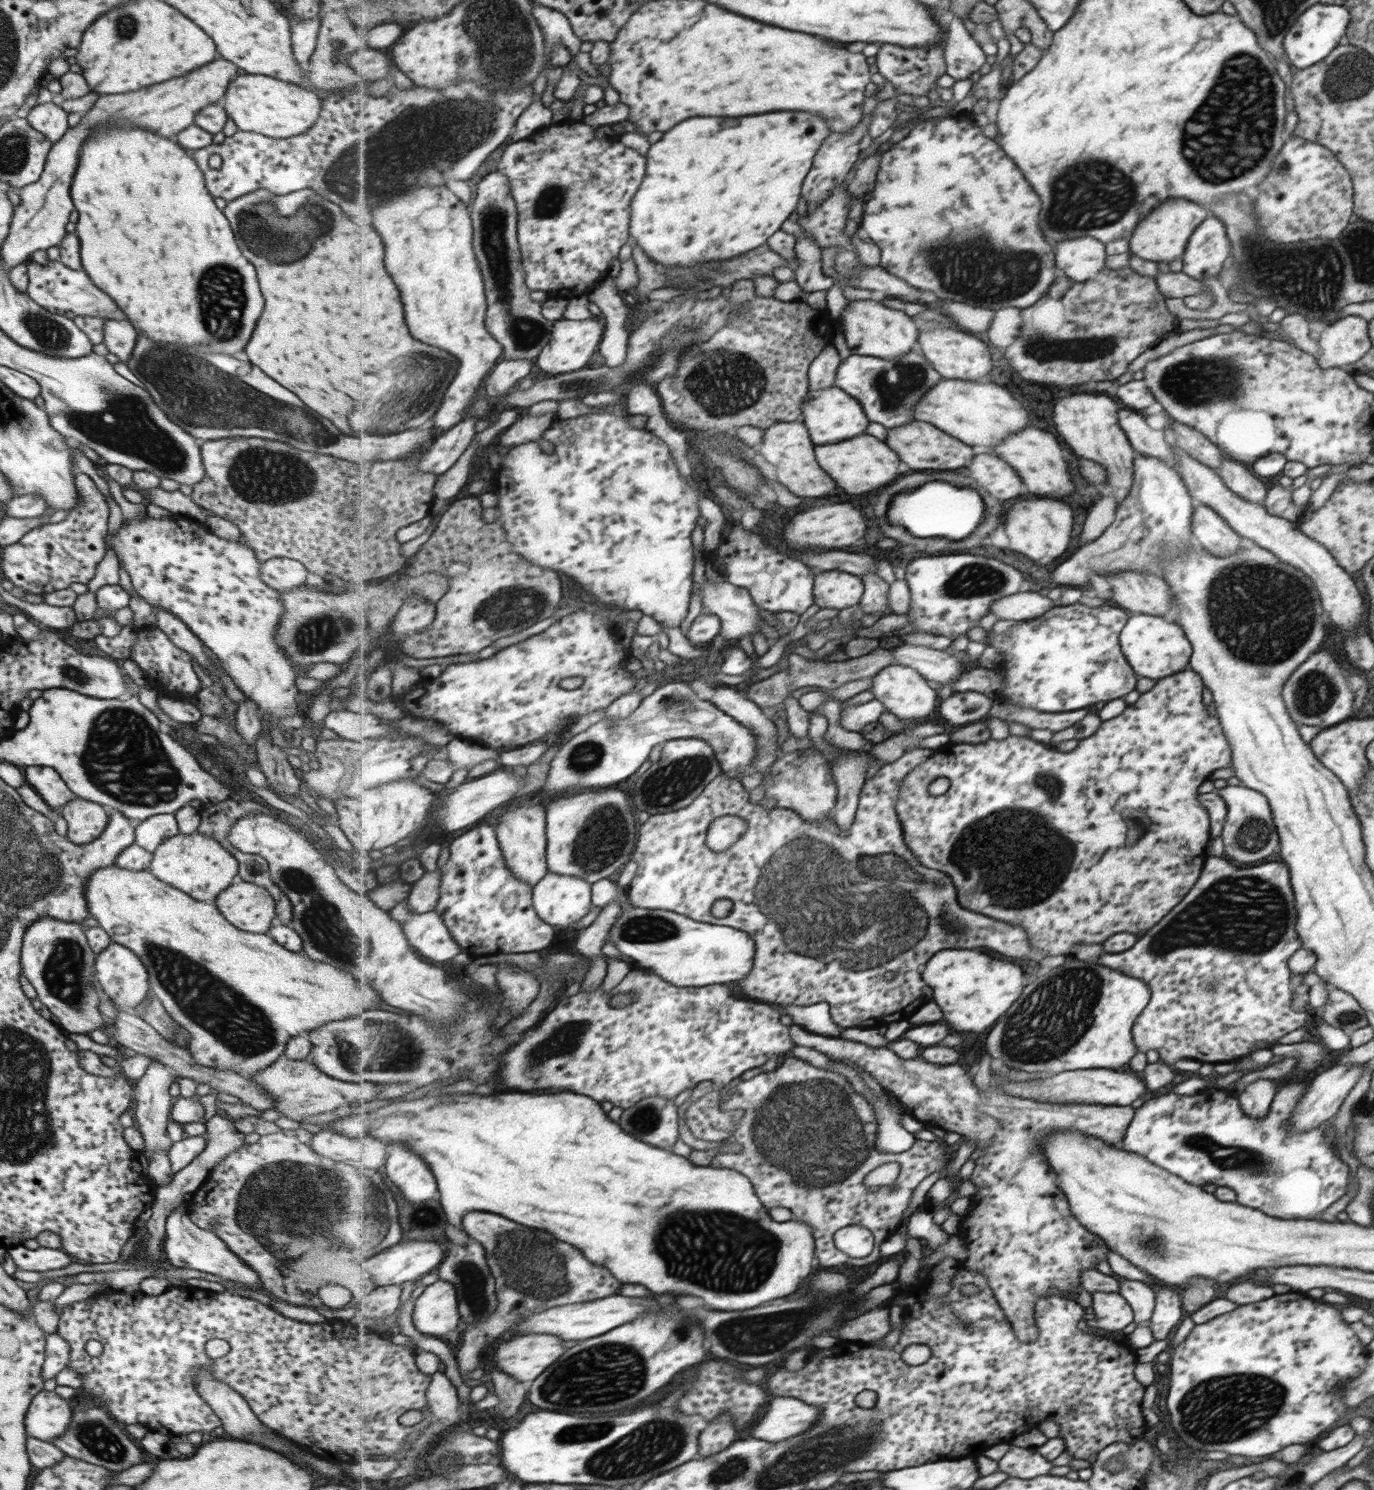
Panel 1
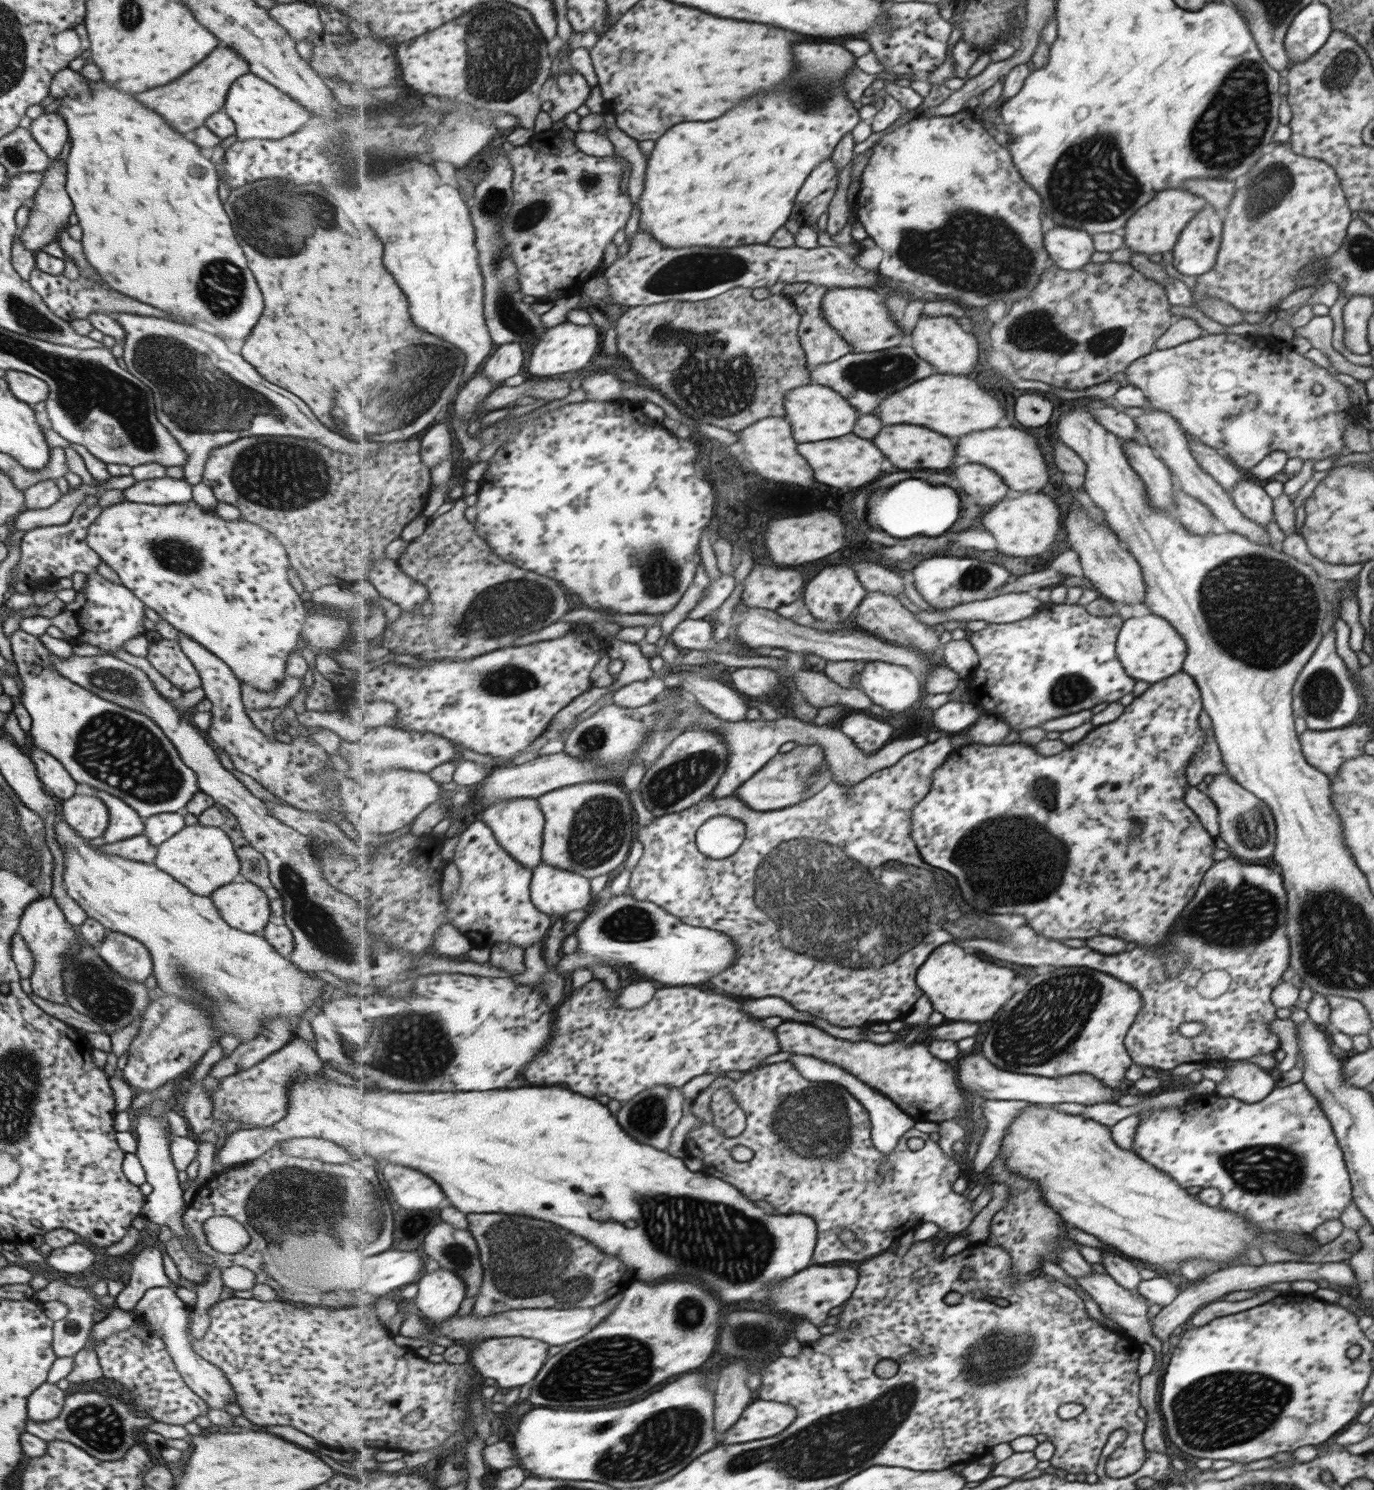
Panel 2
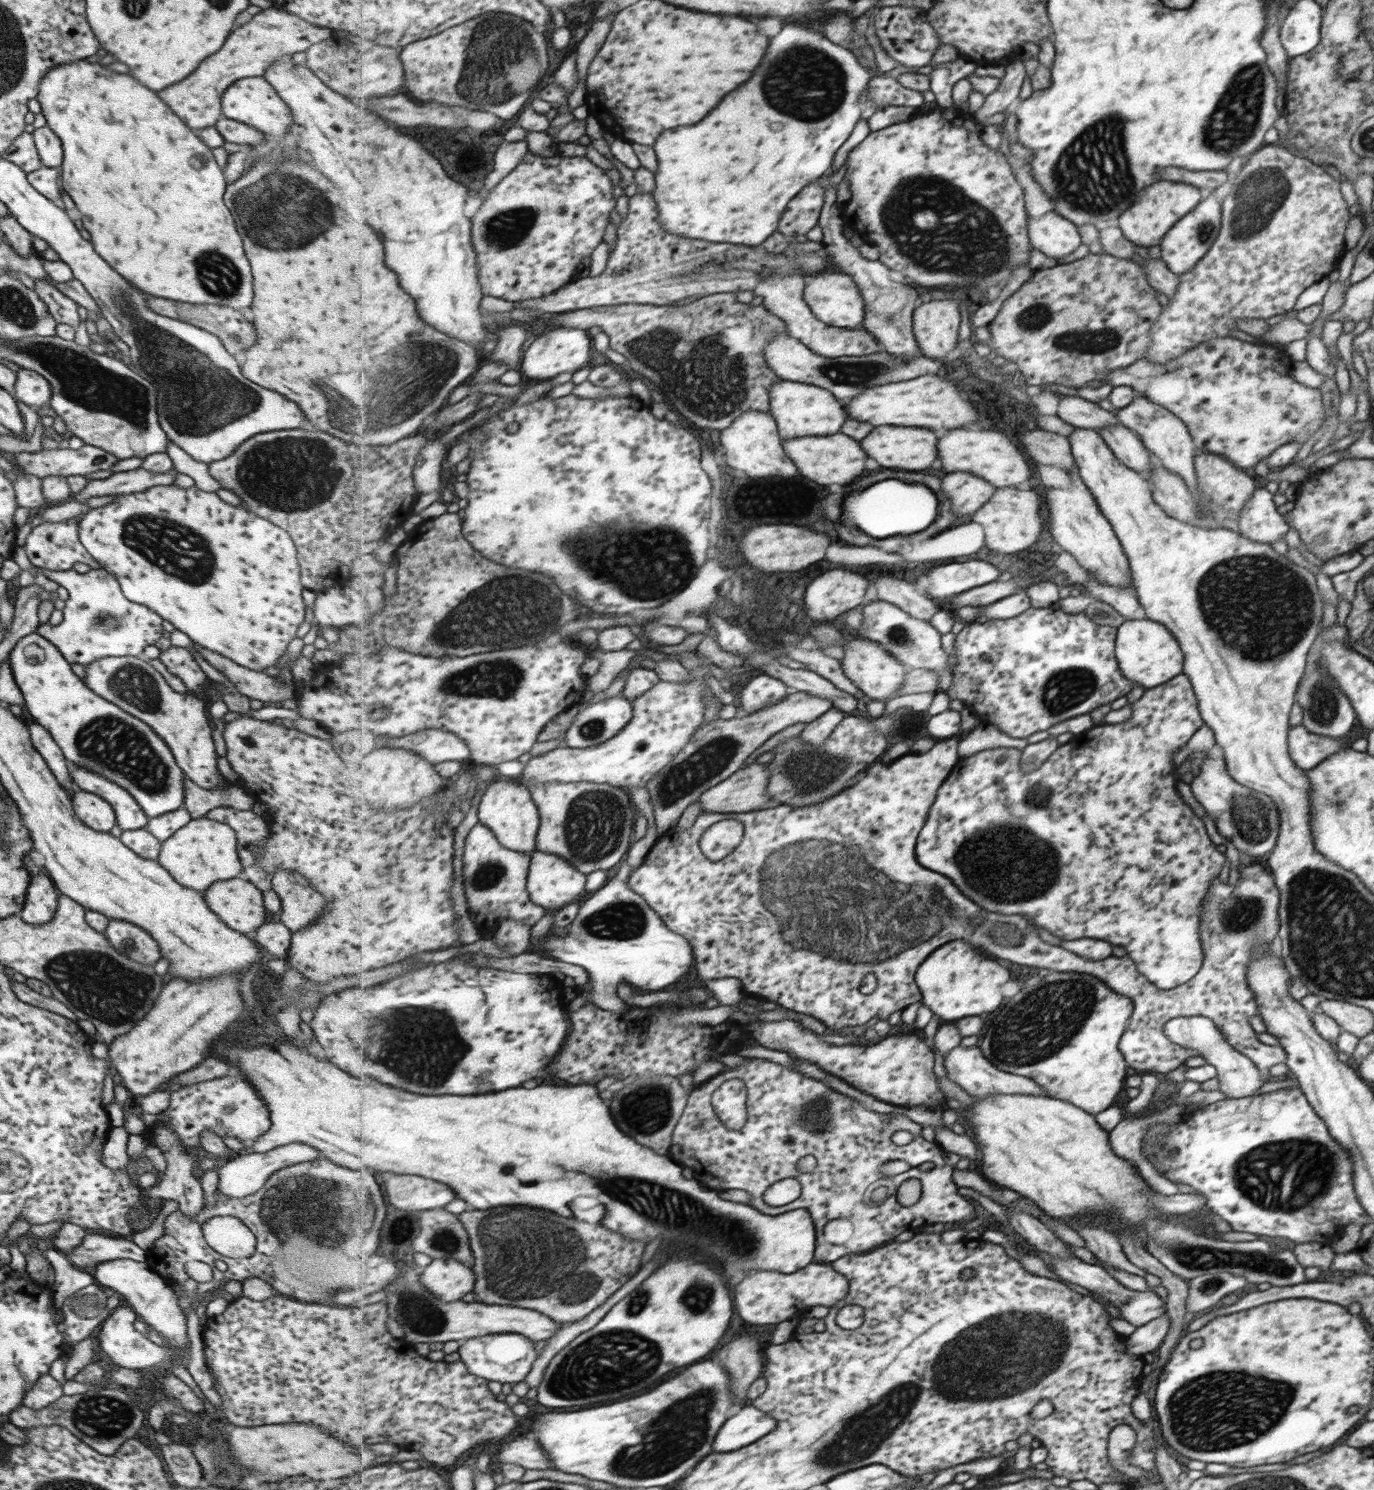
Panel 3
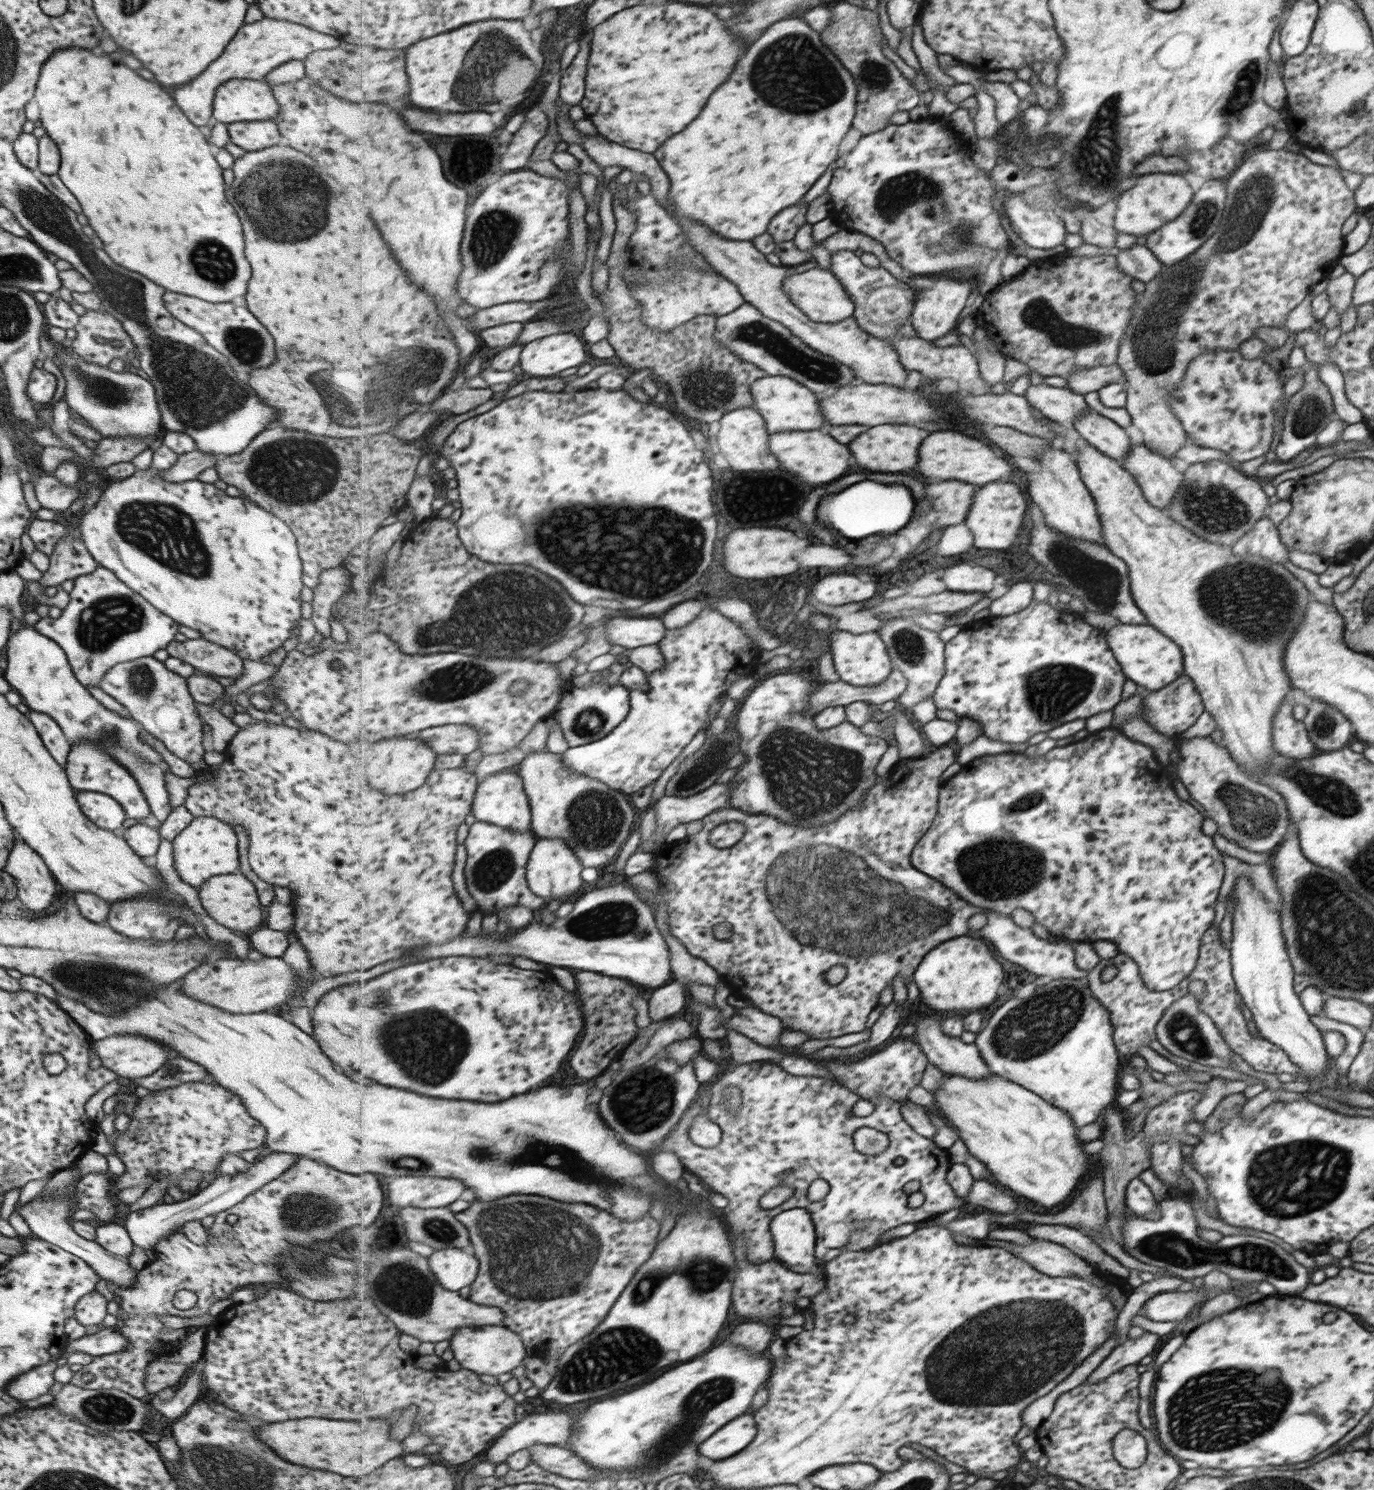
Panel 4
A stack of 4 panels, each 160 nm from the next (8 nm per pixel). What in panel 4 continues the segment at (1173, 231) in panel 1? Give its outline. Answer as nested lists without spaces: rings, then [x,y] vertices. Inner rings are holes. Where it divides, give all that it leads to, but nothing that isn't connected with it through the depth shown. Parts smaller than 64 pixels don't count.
[[[1151,173],[1135,177],[1135,184],[1117,198],[1113,214],[1113,229],[1123,234],[1146,236],[1153,230],[1173,220],[1189,204],[1193,190],[1183,180],[1181,173]]]

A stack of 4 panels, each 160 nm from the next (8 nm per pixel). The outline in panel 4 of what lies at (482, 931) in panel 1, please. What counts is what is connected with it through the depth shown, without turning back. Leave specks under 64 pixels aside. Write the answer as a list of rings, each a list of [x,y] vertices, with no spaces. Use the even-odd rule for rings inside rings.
[[[476,821],[469,827],[465,840],[465,878],[468,892],[477,902],[477,910],[483,908],[482,914],[492,915],[515,905],[525,905],[533,910],[546,906],[548,901],[537,896],[528,883],[528,862],[538,839],[533,830],[514,831],[488,822]]]

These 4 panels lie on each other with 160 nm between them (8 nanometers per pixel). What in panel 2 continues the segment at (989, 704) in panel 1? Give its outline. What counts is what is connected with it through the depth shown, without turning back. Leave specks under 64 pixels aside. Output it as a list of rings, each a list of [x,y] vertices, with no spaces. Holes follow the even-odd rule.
[[[953,700],[934,711],[934,726],[941,732],[961,732],[975,724],[979,714],[971,704]]]

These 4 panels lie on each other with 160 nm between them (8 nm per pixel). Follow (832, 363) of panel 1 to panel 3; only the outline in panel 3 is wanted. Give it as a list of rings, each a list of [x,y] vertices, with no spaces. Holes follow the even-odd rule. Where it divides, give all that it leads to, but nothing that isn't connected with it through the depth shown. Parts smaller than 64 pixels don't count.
[[[773,274],[769,278],[763,278],[753,291],[756,296],[763,298],[765,308],[768,308],[773,314],[787,323],[790,330],[789,334],[792,337],[798,338],[813,352],[821,356],[829,358],[867,356],[883,349],[876,336],[867,329],[853,330],[846,329],[845,327],[831,326],[829,323],[817,318],[804,297],[807,285],[807,279],[801,276],[801,274],[791,274],[791,276]]]

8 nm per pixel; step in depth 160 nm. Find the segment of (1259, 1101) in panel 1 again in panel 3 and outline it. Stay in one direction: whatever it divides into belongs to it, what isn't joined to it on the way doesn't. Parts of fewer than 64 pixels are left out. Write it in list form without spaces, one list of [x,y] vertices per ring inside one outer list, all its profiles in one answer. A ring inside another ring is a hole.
[[[1203,1016],[1179,1017],[1169,1021],[1163,1029],[1163,1035],[1168,1036],[1169,1042],[1178,1044],[1183,1048],[1197,1050],[1196,1055],[1205,1060],[1205,1064],[1213,1066],[1218,1080],[1218,1092],[1225,1094],[1226,1098],[1245,1098],[1254,1096],[1263,1084],[1259,1077],[1263,1072],[1244,1055],[1239,1054],[1226,1040],[1221,1037],[1220,1030],[1209,1018]]]

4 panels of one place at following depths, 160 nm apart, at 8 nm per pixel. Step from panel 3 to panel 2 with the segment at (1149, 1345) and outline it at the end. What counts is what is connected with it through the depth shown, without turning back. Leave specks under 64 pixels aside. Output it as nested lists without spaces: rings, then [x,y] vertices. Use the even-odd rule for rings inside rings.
[[[1275,1262],[1275,1264],[1263,1264],[1263,1266],[1235,1266],[1235,1268],[1225,1268],[1219,1272],[1213,1272],[1198,1281],[1189,1281],[1188,1286],[1184,1286],[1179,1290],[1177,1296],[1167,1306],[1161,1307],[1159,1312],[1152,1318],[1151,1334],[1163,1340],[1175,1330],[1179,1324],[1183,1324],[1188,1318],[1203,1305],[1221,1298],[1227,1292],[1235,1292],[1235,1290],[1249,1290],[1249,1288],[1259,1288],[1265,1284],[1273,1284],[1273,1282],[1291,1282],[1291,1280],[1317,1280],[1323,1278],[1331,1284],[1337,1286],[1345,1286],[1345,1288],[1357,1288],[1355,1284],[1355,1276],[1351,1272],[1348,1264],[1341,1262],[1325,1262],[1325,1264],[1303,1264],[1303,1262]]]

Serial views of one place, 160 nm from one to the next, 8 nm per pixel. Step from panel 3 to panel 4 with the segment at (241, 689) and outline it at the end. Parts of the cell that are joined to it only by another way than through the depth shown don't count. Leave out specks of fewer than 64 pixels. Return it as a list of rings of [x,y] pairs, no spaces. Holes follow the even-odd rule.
[[[202,639],[172,640],[164,646],[168,656],[179,658],[204,674],[237,678],[242,673],[242,658],[235,651]]]

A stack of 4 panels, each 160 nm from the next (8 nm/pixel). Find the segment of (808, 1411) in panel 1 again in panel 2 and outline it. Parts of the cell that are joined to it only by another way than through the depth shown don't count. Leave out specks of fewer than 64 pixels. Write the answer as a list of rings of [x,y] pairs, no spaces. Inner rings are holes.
[[[773,1400],[753,1402],[743,1412],[739,1422],[731,1430],[727,1430],[724,1445],[743,1444],[779,1436],[795,1422],[797,1415],[797,1410],[793,1406],[781,1402]]]

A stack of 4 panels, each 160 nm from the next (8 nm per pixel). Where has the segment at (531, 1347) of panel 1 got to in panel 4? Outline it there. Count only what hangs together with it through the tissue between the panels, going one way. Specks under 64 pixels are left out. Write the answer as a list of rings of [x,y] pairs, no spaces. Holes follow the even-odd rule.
[[[487,1325],[480,1327],[461,1327],[449,1341],[456,1360],[465,1369],[477,1374],[507,1374],[521,1366],[523,1358],[528,1356],[528,1348],[521,1335],[505,1325]]]

